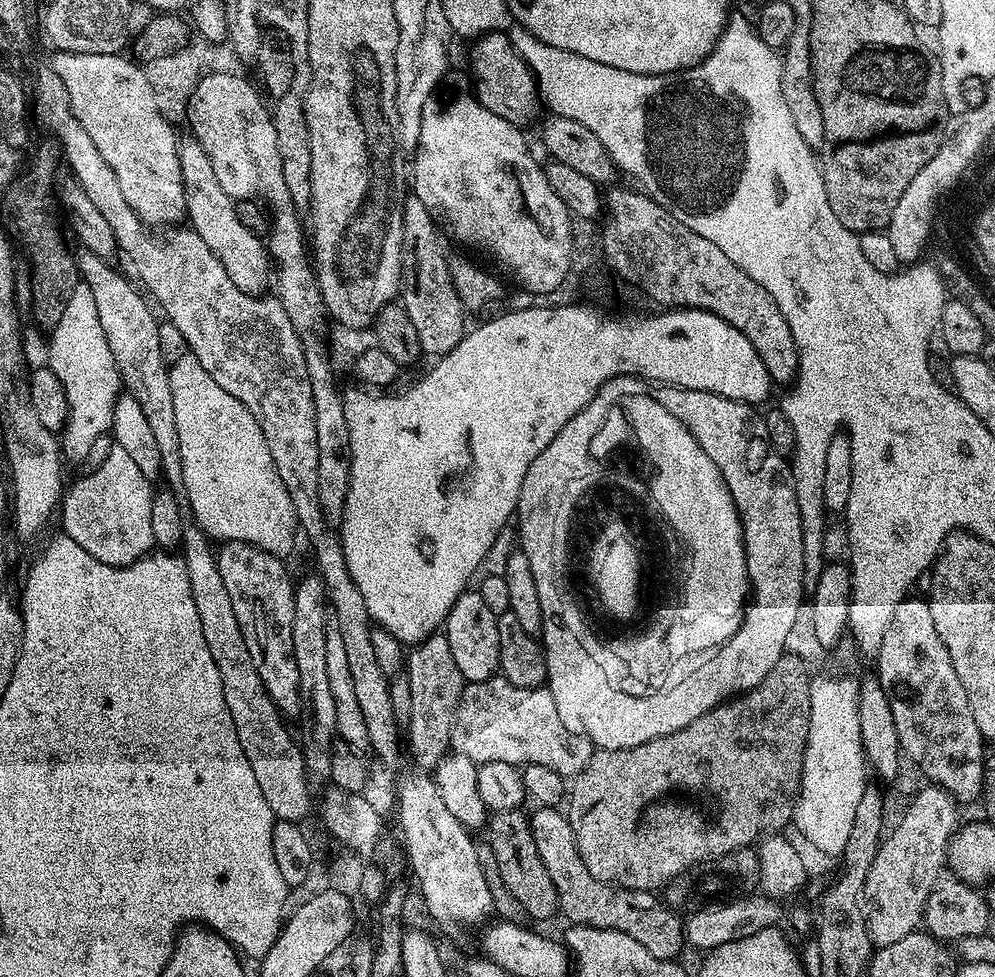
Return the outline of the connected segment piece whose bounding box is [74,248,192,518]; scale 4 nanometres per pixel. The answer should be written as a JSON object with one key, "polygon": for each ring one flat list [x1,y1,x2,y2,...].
{"polygon":[[80,248,75,251,74,259,79,277,83,280,83,283,90,286,91,294,94,296,98,320,106,337,106,344,110,347,110,354,114,357,114,364,119,372,121,387,127,395,136,399,138,406,142,409,142,414,146,417,146,422,149,423,153,437,156,439,161,477,163,480,165,479,165,485,174,494,180,516,191,517,190,502,186,495,185,482,182,479,181,451,178,450,178,432,175,425,173,395,170,389,169,367,162,358,162,352,159,349,159,321,157,317,154,318,149,306,146,304,147,299,138,290,137,293,122,275,110,268,103,257,94,254,92,251]]}

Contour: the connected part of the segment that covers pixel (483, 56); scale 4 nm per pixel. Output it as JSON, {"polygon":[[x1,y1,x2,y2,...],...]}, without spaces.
{"polygon":[[507,31,486,32,475,41,472,48,472,76,477,80,474,95,476,101,490,114,498,114,498,118,506,118,506,122,517,126,525,126,542,112,540,91,536,89,536,77,528,69,528,64,514,50]]}

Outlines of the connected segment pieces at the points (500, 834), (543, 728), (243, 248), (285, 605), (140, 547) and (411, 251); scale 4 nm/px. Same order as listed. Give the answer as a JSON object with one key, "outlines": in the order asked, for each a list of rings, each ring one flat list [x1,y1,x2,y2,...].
{"outlines":[[[520,808,491,813,486,824,486,843,496,859,498,874,502,874,507,889,522,902,529,917,533,921,548,920,558,912,556,891,550,882,550,874,546,874,546,866,542,866,542,858,538,858,538,846,534,846,529,817,522,813]],[[499,674,491,676,489,680,463,685,456,713,453,715,450,748,455,755,470,758,477,766,486,762,510,762,517,766,533,764,549,767,561,778,575,778,590,762,594,751,594,746,586,737,574,734,566,730,566,726,562,726,562,718,558,718,558,706,554,706,554,698,547,686,514,686]],[[181,135,176,153,182,170,187,223,198,234,198,238,210,246,210,254,222,262,222,270,226,270,230,282,234,282,238,290,251,296,261,295,267,289,264,287,270,284,270,257,265,241,238,222,241,209,237,201,228,196,226,190,222,190,218,177,214,175,214,166,210,166,210,158,195,136]],[[230,540,219,545,215,553,226,591,230,594,234,615,250,650,258,678,269,692,281,716,299,717,302,712,298,666,292,657,294,650,294,580,288,577,279,555,269,554,253,544]],[[116,448,108,456,108,461,100,468,89,471,89,476,76,480,67,489,62,500,62,512,64,508,63,535,74,538,86,554,98,558,98,562,106,562,115,568,121,568,135,560,142,559,153,551,154,541,150,530,150,506,152,505,153,485,144,477,142,470,138,470,134,458,126,454,126,450]],[[414,194,405,195,402,210,402,266,400,267,400,294,406,314,420,343,420,351,425,357,439,358,450,354,458,342,462,342,466,331,464,315,466,309,454,290,452,276,448,272,449,257,444,256,440,245,441,229,436,220,418,202]]]}

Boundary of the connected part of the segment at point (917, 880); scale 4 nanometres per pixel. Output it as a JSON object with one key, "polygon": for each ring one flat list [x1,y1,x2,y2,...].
{"polygon":[[927,787,909,802,908,809,904,812,904,821,893,832,891,829,881,839,880,848,876,851,874,858,874,866,870,866,870,874,864,883,862,899,866,905,868,932,872,935,873,945,876,946,898,942,902,938,906,938,906,934,917,931,921,927,926,902,941,879,940,871,945,871,946,868,948,843,956,835,958,825,961,823,960,812,956,809,959,808,957,800,945,788]]}

